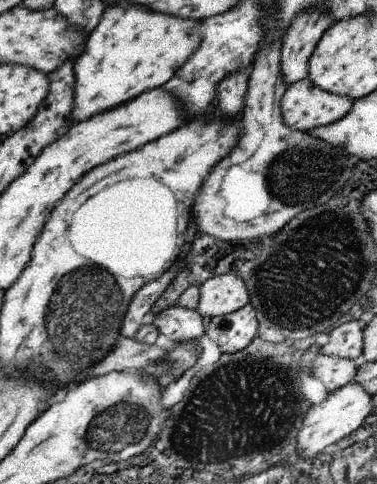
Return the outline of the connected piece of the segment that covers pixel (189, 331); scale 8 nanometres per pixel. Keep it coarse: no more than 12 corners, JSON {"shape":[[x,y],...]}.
{"shape":[[170,306],[152,326],[174,342],[198,340],[202,316]]}

